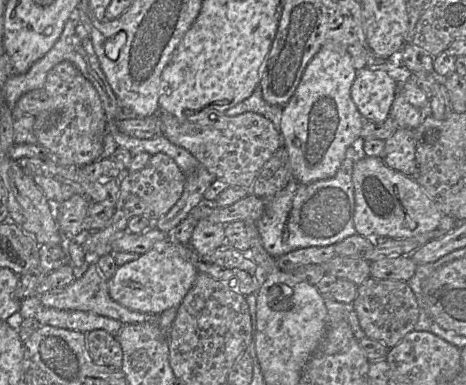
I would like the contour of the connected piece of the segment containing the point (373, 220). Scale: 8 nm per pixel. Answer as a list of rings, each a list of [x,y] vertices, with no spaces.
[[[362,155],[354,164],[352,182],[354,226],[361,236],[412,238],[436,230],[444,216],[413,177],[391,169],[381,158]]]

